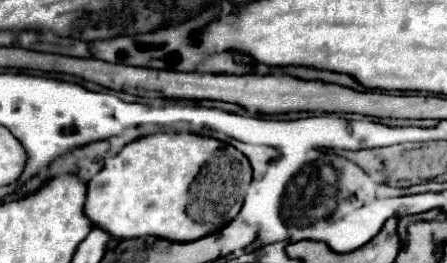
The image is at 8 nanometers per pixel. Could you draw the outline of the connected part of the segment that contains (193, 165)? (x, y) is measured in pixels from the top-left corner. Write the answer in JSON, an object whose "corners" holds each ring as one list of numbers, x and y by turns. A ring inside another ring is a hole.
{"corners":[[158,132,126,144,88,182,86,216,94,226,104,228,112,240,156,234,182,242,218,232,228,224,228,216,214,216,210,224,200,224,190,220,186,206,192,180,220,146,224,146,222,140,192,132]]}

